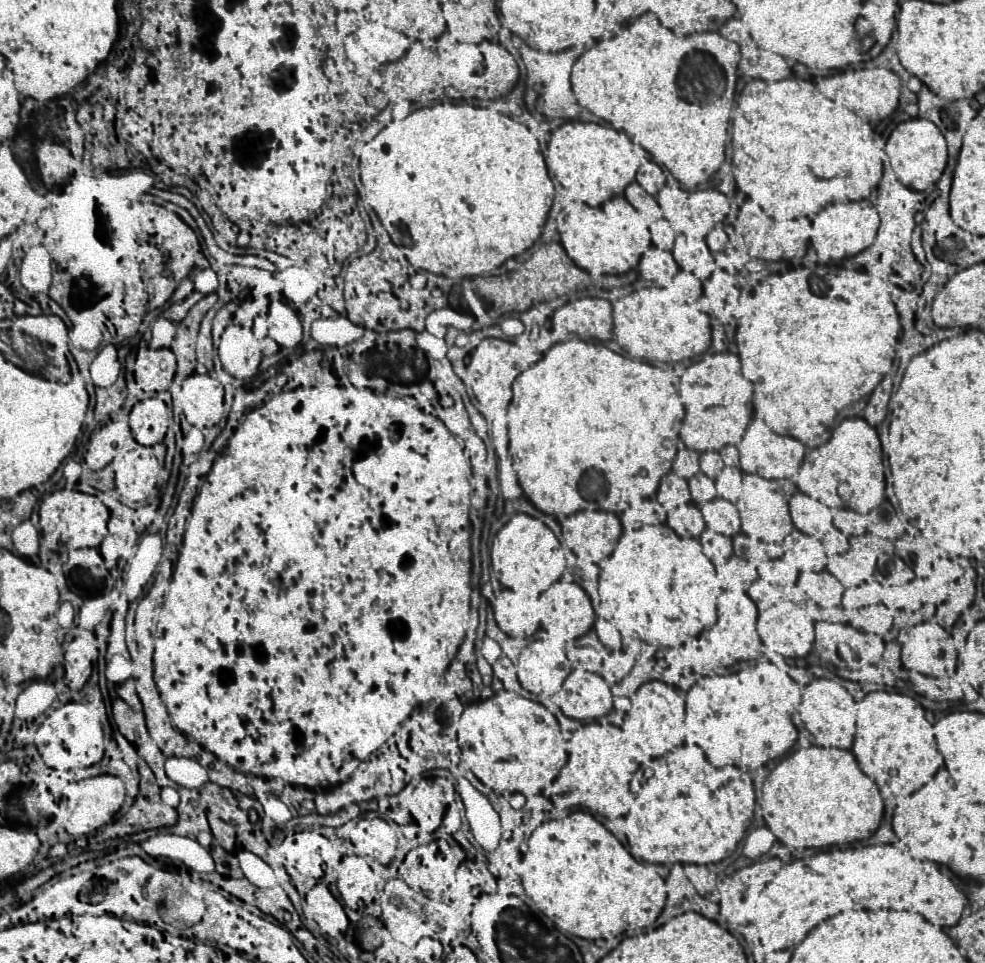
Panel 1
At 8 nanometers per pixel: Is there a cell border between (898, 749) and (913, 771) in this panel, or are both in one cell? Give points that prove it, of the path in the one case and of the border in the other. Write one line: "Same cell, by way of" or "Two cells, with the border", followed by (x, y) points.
Same cell, by way of (912, 768)

